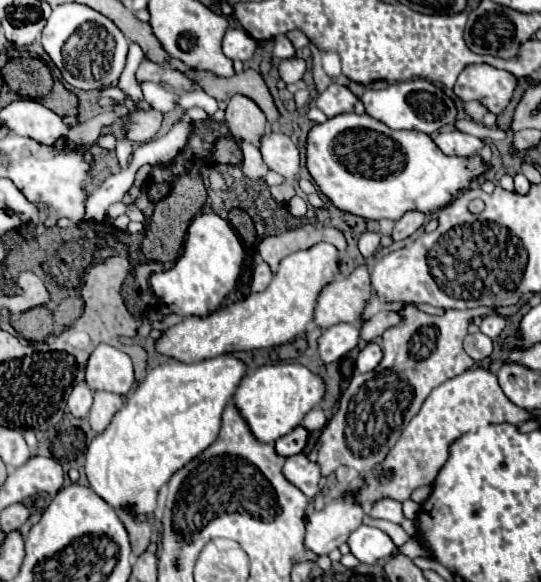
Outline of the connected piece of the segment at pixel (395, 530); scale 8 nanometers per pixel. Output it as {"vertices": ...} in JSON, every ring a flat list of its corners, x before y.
{"vertices":[[366,515,366,519,364,519,364,523,374,525,374,527,378,527,378,529,382,529,384,533,388,533,388,535,390,535,390,539,392,539,396,545,400,545,400,543,404,543,404,541,408,541,408,539,410,539,410,535,408,535,400,525,396,525,396,523,380,521,380,519,372,519,372,517,368,517,368,515]]}

